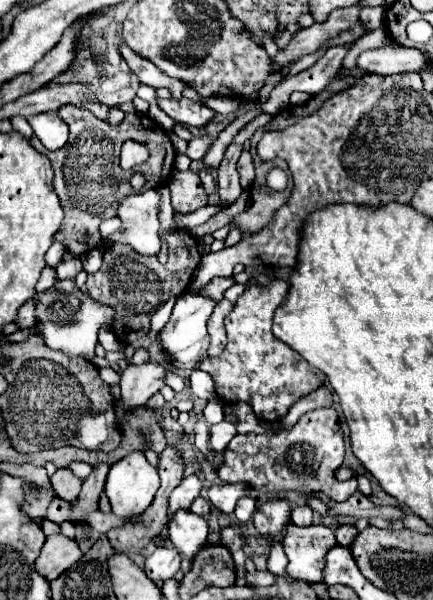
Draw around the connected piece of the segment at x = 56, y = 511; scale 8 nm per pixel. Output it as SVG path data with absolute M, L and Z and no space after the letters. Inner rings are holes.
M55 498L55 500L49 504L47 514L45 514L43 518L37 518L35 522L41 524L43 520L51 520L51 522L61 524L65 518L69 518L69 514L71 514L71 504L65 502L65 500L61 500L61 498Z

